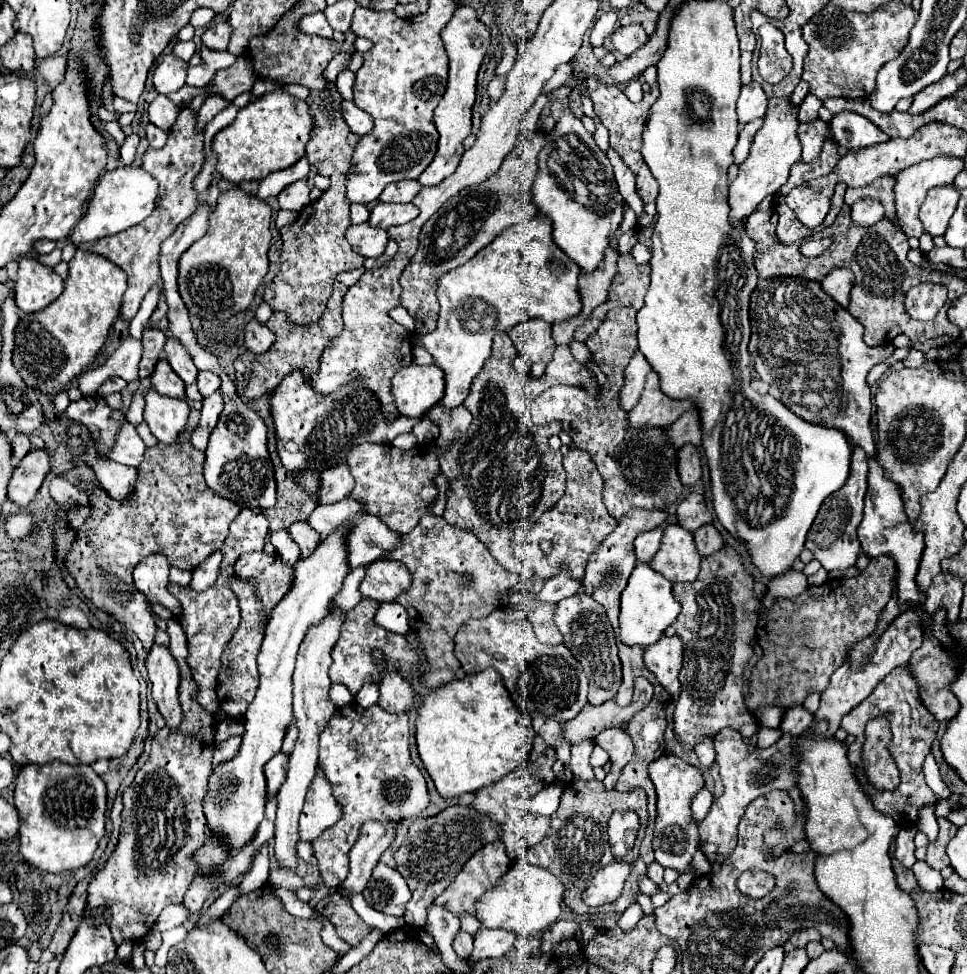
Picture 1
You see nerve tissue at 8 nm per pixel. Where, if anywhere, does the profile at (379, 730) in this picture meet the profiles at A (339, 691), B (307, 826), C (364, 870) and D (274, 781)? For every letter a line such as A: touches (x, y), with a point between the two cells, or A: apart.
A: touches (345, 706)
B: touches (335, 799)
C: touches (356, 841)
D: apart

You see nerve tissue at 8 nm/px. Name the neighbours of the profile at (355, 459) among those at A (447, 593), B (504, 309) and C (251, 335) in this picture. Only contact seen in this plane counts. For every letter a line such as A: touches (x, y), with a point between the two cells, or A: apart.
A: touches (416, 523)
B: touches (449, 409)
C: apart

